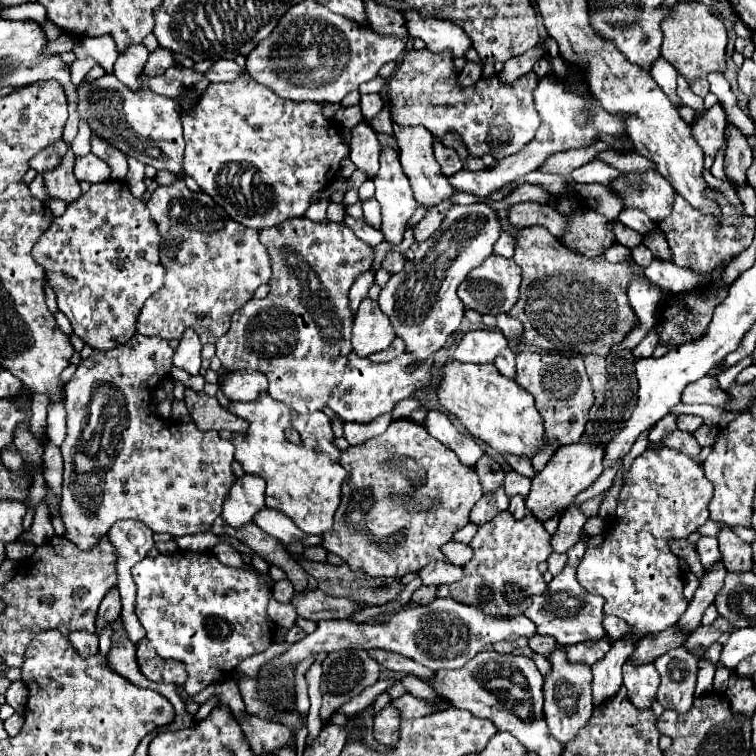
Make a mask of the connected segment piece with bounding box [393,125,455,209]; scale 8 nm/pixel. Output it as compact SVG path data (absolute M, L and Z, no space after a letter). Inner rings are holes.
M393 125L395 129L395 137L397 137L397 145L399 145L399 155L401 155L401 165L403 165L403 173L407 175L407 179L411 181L411 189L413 189L413 197L417 199L417 203L425 209L433 209L443 201L449 201L455 195L455 189L449 185L447 177L441 175L441 167L433 157L433 141L431 141L431 133L425 131L425 127L401 127L401 125Z

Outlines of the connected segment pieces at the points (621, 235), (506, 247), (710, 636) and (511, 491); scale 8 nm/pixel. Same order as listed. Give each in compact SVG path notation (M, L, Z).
M619 221L614 222L613 232L615 233L617 242L625 245L625 247L629 247L629 249L635 249L637 245L641 245L641 241L644 239L643 235L625 227L622 223L619 223Z
M501 233L501 237L497 239L497 243L493 247L493 253L511 259L513 257L513 247L515 247L515 237L509 235L509 233Z
M717 617L717 619L715 619L711 625L707 625L707 627L699 625L697 631L693 631L693 633L689 635L689 639L685 641L685 647L691 649L697 657L703 657L703 653L705 653L723 633L727 633L727 631L733 631L733 625L731 625L727 619Z
M509 471L505 475L505 493L509 497L513 497L513 495L527 497L529 495L529 487L531 487L531 479L525 479L523 475L517 475L515 471Z

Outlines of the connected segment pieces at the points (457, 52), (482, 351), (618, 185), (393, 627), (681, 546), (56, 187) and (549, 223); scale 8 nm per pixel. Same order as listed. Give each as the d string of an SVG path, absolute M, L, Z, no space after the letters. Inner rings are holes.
M409 7L403 15L407 19L409 35L425 41L429 51L451 51L455 57L463 57L471 47L469 37L455 23L433 15L421 15L419 11L413 11L413 7Z
M475 329L467 331L457 349L455 359L461 363L493 363L497 353L507 347L507 339L501 331L491 329Z
M657 171L625 173L611 183L611 189L625 199L625 207L641 209L655 223L669 215L675 199L675 189Z
M433 599L429 605L415 605L409 609L403 609L391 617L387 623L369 625L369 623L355 623L355 621L319 621L317 629L309 633L305 639L293 643L293 647L275 657L269 663L269 669L277 667L279 673L279 689L275 693L279 699L285 699L285 683L293 681L295 667L301 659L309 657L311 653L323 653L323 651L340 651L352 649L385 649L391 653L399 653L407 659L413 659L433 671L441 669L461 669L469 659L473 659L479 651L487 649L489 645L497 641L517 641L519 637L531 637L535 633L535 625L525 617L497 617L497 615L485 615L479 607L469 607L465 603L457 603L455 599Z
M673 539L673 541L669 543L669 547L671 547L671 551L673 551L677 557L681 557L681 559L689 565L689 569L697 575L697 579L703 577L705 569L703 569L703 565L701 565L701 559L699 559L699 553L697 553L697 549L695 549L695 543L689 543L687 539Z
M67 151L61 165L43 175L49 199L61 199L65 203L75 203L81 197L81 187L73 175L73 163L75 163L75 155L73 151Z
M515 203L507 207L507 217L513 227L531 227L541 225L549 229L551 235L559 237L563 235L567 223L565 217L553 209L551 205L539 205L539 203Z

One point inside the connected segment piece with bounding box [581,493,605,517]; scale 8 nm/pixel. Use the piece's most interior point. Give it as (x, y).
(591, 506)

